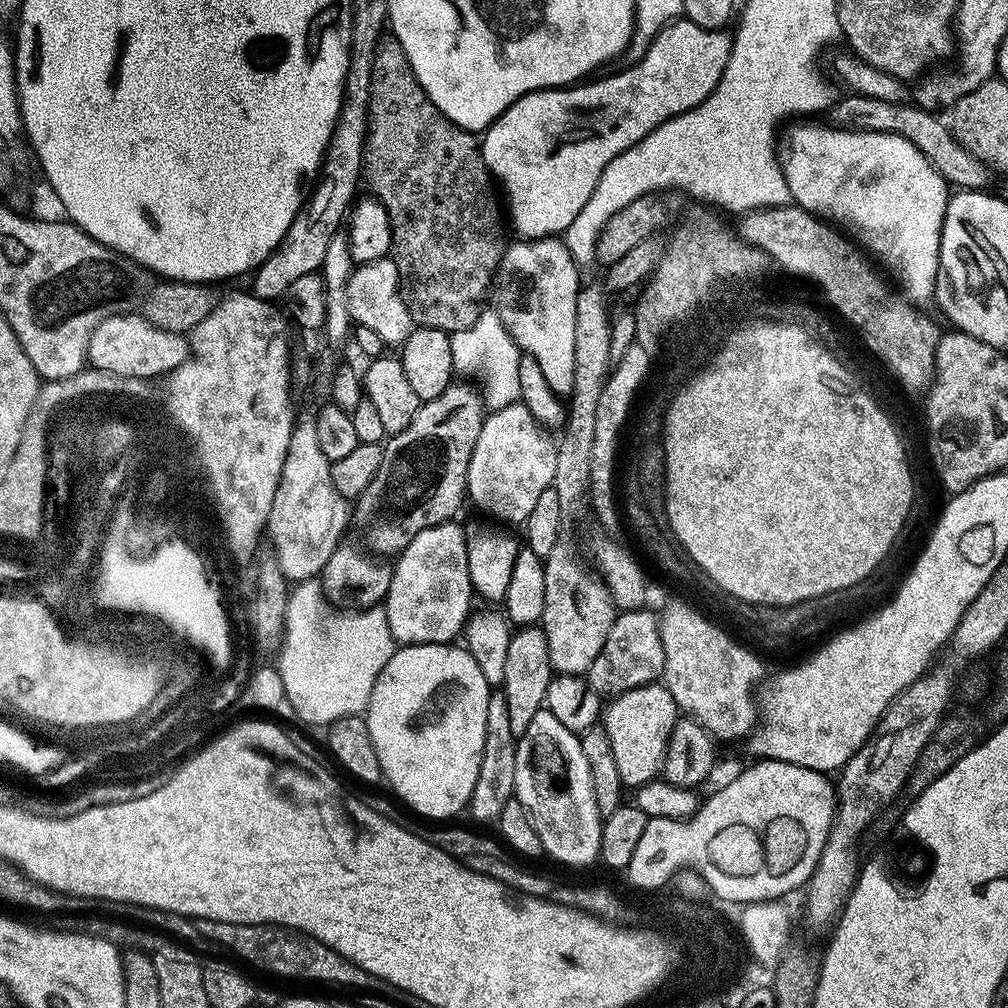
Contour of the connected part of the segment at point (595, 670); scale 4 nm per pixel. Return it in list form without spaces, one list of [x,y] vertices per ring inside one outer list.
[[[641,606],[632,611],[621,611],[610,626],[610,634],[606,634],[606,642],[602,642],[602,650],[598,650],[598,658],[590,662],[586,679],[600,697],[620,696],[626,690],[634,690],[638,686],[646,686],[661,679],[664,651],[660,620],[657,613],[655,616],[646,609],[647,607]]]

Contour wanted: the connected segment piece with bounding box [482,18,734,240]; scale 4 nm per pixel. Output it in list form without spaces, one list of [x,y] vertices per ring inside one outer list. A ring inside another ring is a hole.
[[[677,18],[651,38],[649,48],[637,64],[601,80],[527,92],[483,129],[485,165],[495,183],[499,187],[501,184],[508,195],[506,212],[512,215],[512,224],[520,231],[519,235],[526,240],[541,240],[544,236],[556,238],[564,234],[589,201],[610,161],[634,147],[662,122],[697,108],[714,91],[730,62],[733,39],[731,31],[703,28],[690,19]]]

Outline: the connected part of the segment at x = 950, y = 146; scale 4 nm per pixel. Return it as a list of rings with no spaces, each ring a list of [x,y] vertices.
[[[844,94],[837,99],[830,109],[831,123],[837,128],[851,128],[862,132],[893,132],[906,138],[938,170],[945,182],[960,190],[984,190],[989,186],[990,169],[978,158],[974,158],[952,137],[952,131],[931,111],[919,106],[907,108],[907,103],[891,104],[878,98]]]

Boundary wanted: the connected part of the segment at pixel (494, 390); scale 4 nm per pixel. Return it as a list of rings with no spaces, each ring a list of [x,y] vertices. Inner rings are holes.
[[[494,308],[484,309],[472,327],[451,333],[450,338],[453,371],[459,375],[460,373],[482,375],[484,384],[482,396],[489,411],[500,410],[520,400],[518,362],[522,353]]]

